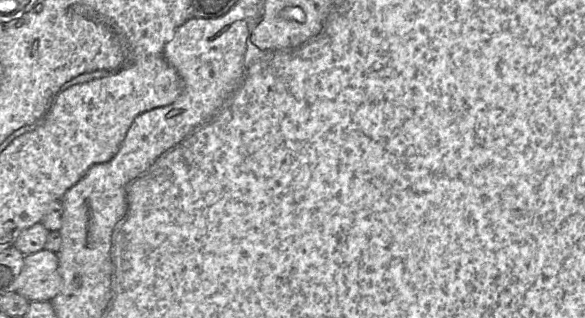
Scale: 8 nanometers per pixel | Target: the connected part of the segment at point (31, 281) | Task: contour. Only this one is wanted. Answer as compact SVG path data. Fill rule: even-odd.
M47 249L27 254L17 279L17 292L31 301L51 301L62 287L56 253Z

